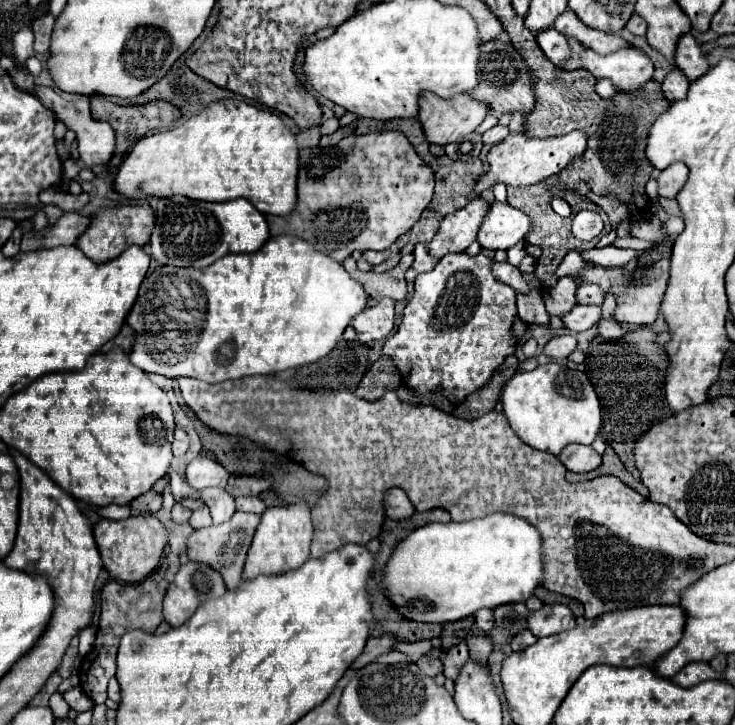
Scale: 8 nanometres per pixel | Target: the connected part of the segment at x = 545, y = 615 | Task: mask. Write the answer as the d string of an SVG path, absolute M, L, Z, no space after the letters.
M543 605L527 617L527 627L535 637L549 637L575 627L575 615L567 605Z

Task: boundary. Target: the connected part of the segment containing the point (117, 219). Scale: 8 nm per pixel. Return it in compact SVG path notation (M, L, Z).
M139 203L139 205L127 205L127 207L109 207L103 209L101 213L97 213L91 219L91 225L87 227L87 231L79 237L77 247L95 263L105 263L111 261L115 257L121 255L121 251L125 251L131 245L147 245L151 231L155 227L155 213L147 203Z

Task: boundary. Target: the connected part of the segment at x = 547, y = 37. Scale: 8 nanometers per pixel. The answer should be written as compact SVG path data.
M547 29L543 33L537 35L537 43L543 49L545 57L553 63L553 65L563 65L569 57L571 57L571 47L567 43L567 37L561 35L555 29Z

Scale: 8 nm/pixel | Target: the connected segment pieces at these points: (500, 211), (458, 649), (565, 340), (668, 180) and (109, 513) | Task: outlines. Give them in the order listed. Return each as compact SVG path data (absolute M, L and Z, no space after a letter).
M493 201L479 227L477 243L489 251L499 249L507 251L509 247L525 239L529 227L531 227L529 215L507 203Z
M461 641L459 645L455 645L455 647L451 647L451 649L445 649L445 651L441 651L441 655L439 655L439 659L441 659L441 663L443 663L443 675L447 677L447 679L457 679L457 675L459 675L459 669L465 665L465 661L467 661L467 657L469 657L469 649L467 649L467 643L465 641Z
M563 335L563 337L553 337L547 341L547 345L543 347L543 353L551 359L565 359L569 357L569 353L577 347L577 339L573 335Z
M673 163L667 169L663 169L661 175L657 177L659 197L675 199L687 181L687 175L689 175L689 169L685 163Z
M109 505L109 507L101 507L101 509L95 509L101 517L107 517L107 519L125 519L129 517L129 507L121 507L121 505Z

